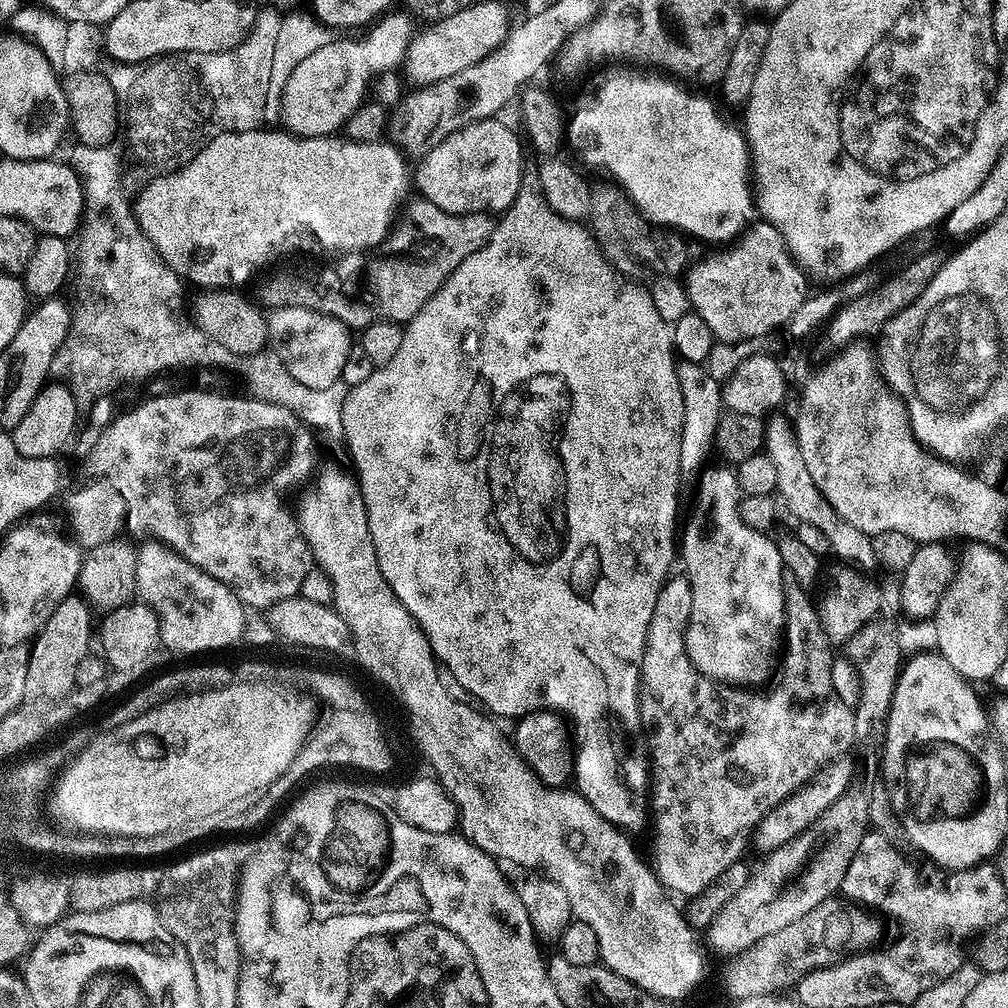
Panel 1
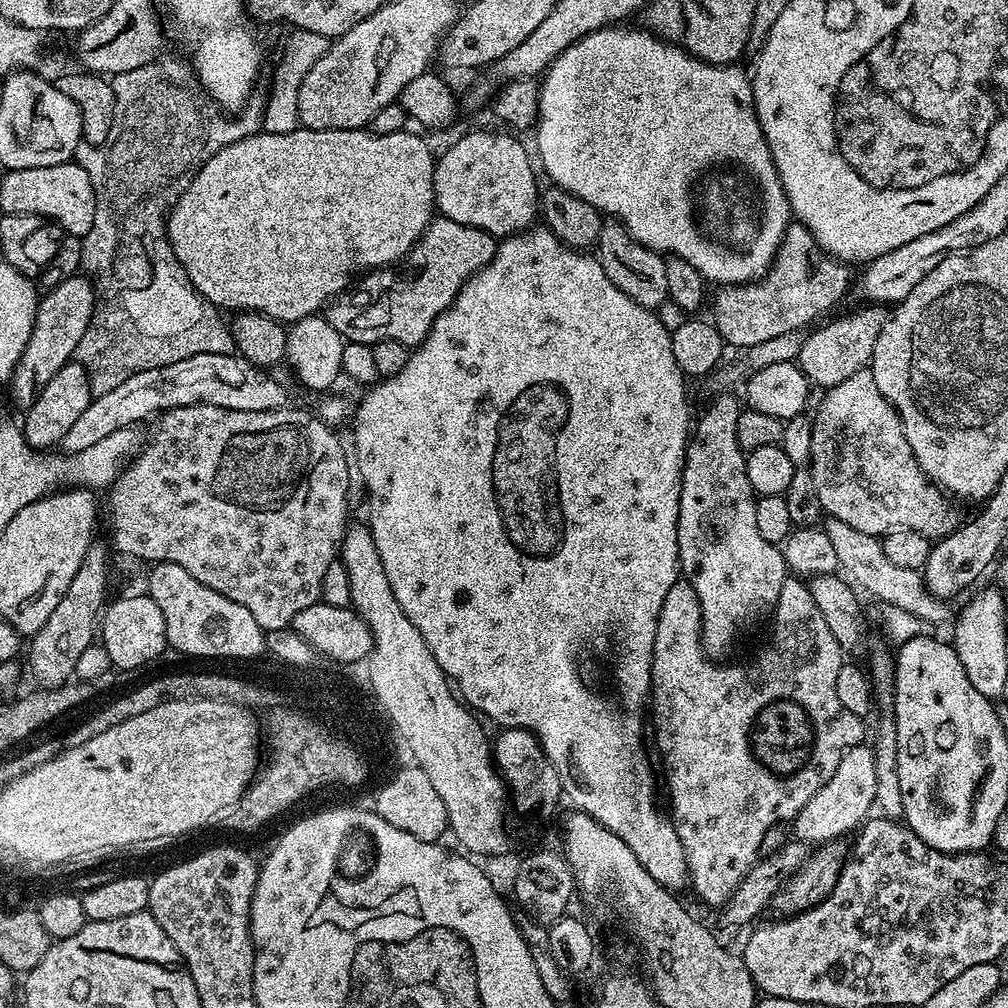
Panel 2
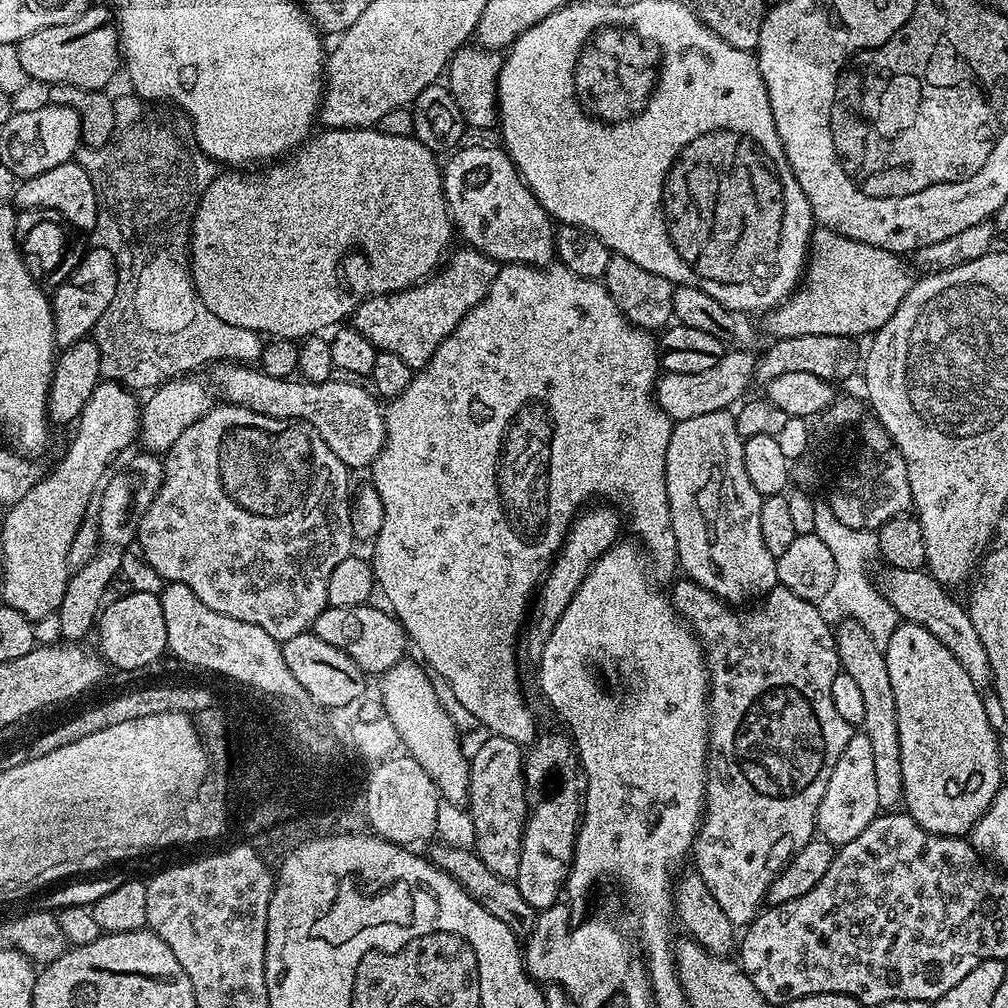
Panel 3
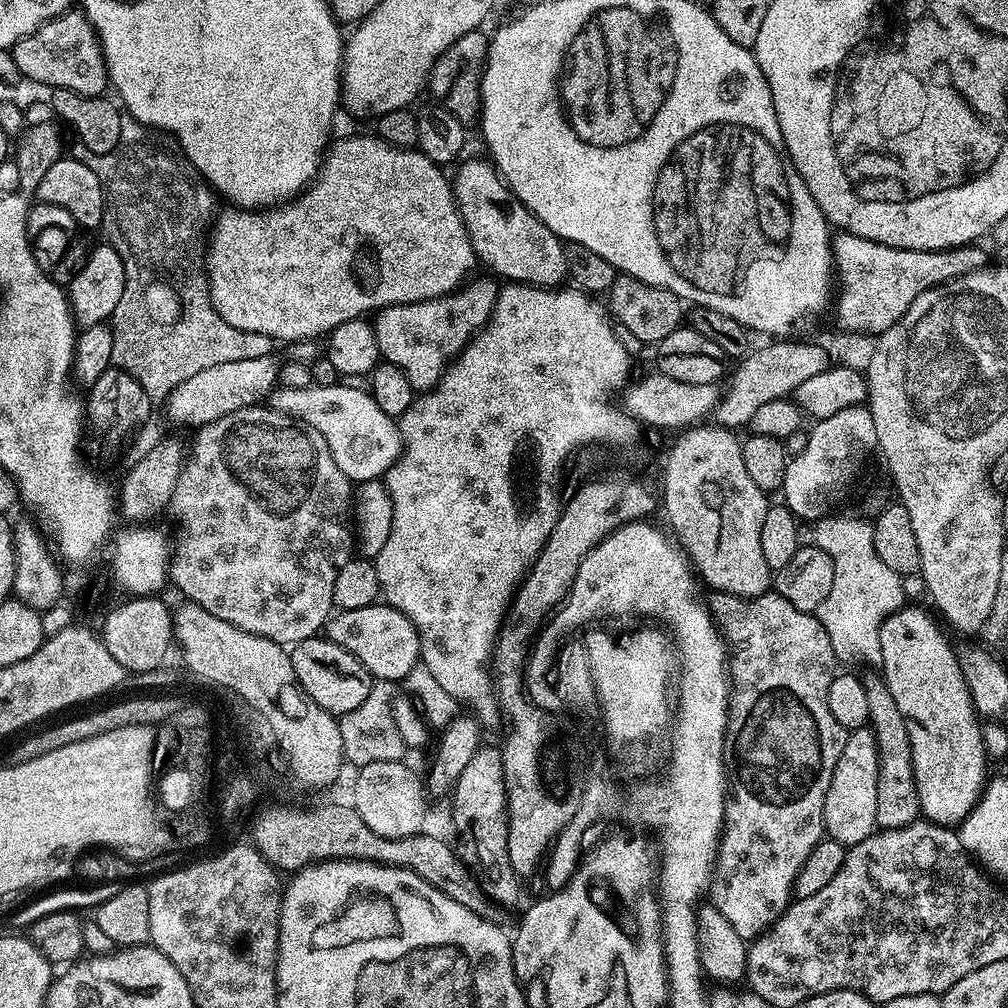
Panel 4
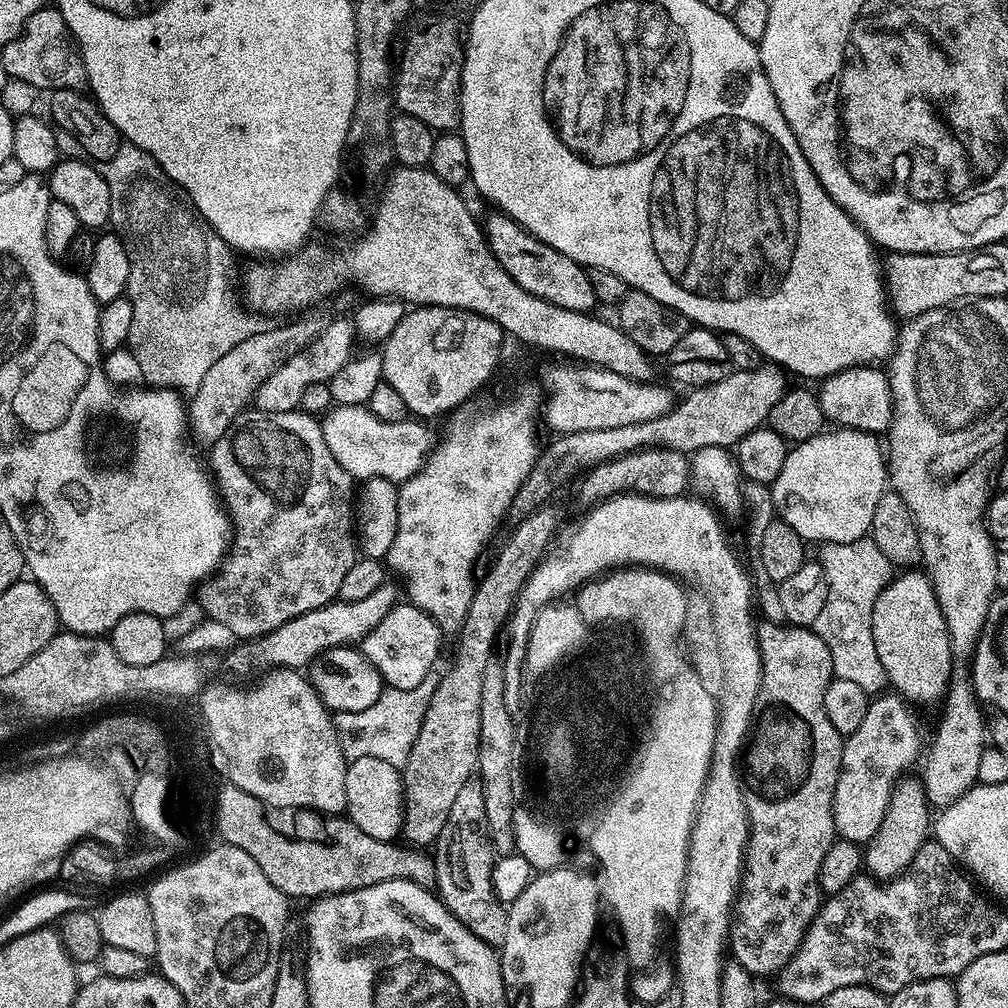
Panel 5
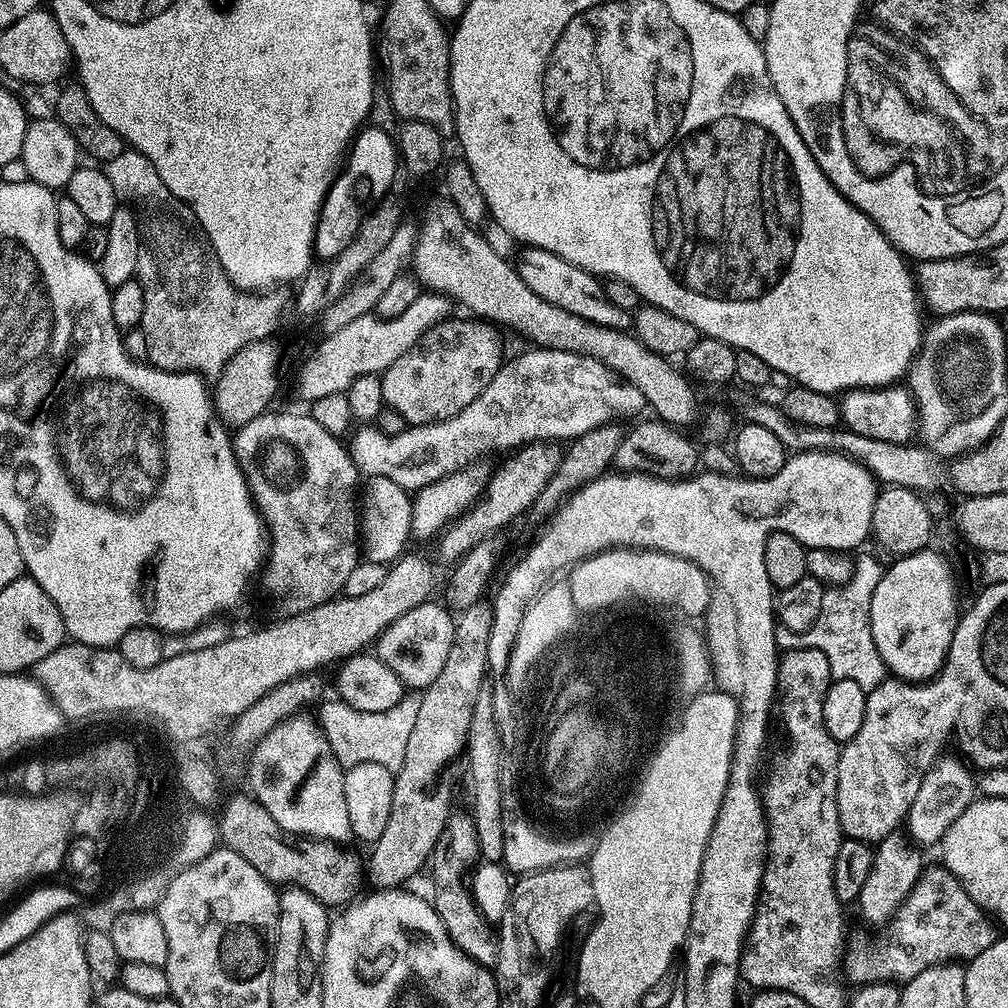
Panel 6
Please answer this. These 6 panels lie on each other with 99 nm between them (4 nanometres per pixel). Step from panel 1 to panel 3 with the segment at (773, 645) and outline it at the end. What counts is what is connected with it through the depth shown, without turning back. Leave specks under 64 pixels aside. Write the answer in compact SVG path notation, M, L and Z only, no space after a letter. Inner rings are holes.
M724 409L709 414L702 414L701 417L680 420L673 425L670 444L667 447L666 454L666 484L668 501L670 502L670 514L672 515L672 529L674 530L674 538L676 539L676 559L679 567L682 569L683 575L687 579L698 582L698 586L710 590L718 599L733 606L744 606L749 602L759 601L761 598L767 596L771 588L777 587L777 557L772 556L770 550L766 550L766 542L762 542L762 522L760 521L760 515L762 514L764 497L758 494L758 490L754 490L750 478L747 477L744 438L738 434L735 413L733 411Z

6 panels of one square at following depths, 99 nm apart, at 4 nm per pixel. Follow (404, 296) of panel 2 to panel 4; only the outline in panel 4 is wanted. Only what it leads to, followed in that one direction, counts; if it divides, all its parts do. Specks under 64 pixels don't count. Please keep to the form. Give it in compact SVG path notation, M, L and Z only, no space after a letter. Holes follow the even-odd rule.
M475 280L446 296L413 304L395 304L375 313L374 327L381 357L387 363L396 364L398 370L410 378L410 386L417 393L424 394L435 388L448 366L491 320L497 285Z

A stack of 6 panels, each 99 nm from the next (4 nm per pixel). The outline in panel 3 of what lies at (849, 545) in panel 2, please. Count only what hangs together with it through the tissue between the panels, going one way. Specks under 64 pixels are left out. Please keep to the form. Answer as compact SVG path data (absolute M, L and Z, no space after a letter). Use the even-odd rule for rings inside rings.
M888 568L885 573L884 581L881 579L878 587L890 602L890 606L894 606L901 621L930 630L930 634L934 634L934 638L938 638L938 642L942 642L942 646L946 646L946 650L950 650L950 654L958 658L962 670L970 674L976 685L991 685L994 680L992 663L986 654L986 646L982 646L982 638L978 638L978 630L974 630L974 622L967 607L963 603L959 604L948 593L951 591L945 585L938 583L927 570Z

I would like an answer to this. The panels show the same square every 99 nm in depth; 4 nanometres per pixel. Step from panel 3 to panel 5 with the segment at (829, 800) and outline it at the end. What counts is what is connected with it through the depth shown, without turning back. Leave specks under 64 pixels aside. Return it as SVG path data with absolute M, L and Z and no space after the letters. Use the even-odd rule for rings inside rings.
M879 695L869 703L862 726L844 740L840 773L832 799L837 837L861 846L867 845L878 826L882 826L882 814L886 814L893 785L909 769L906 767L915 762L916 755L917 760L921 755L920 732L912 717L913 709L899 695L888 695Z

